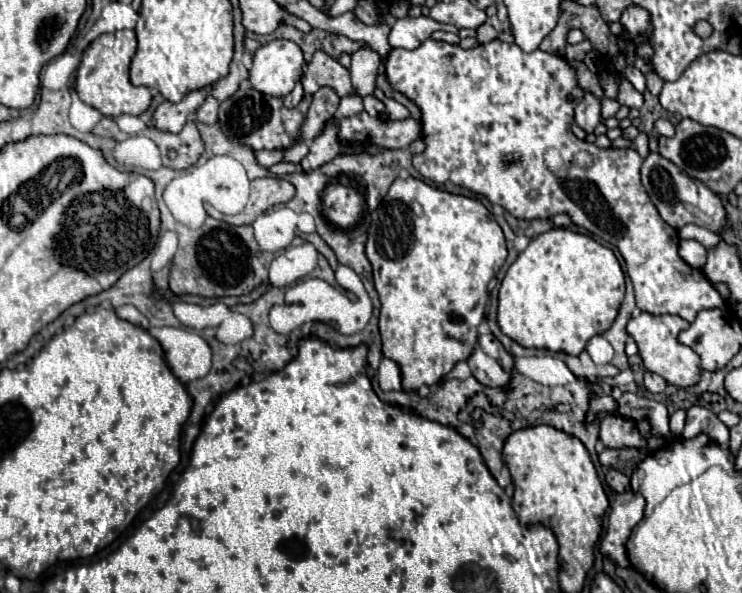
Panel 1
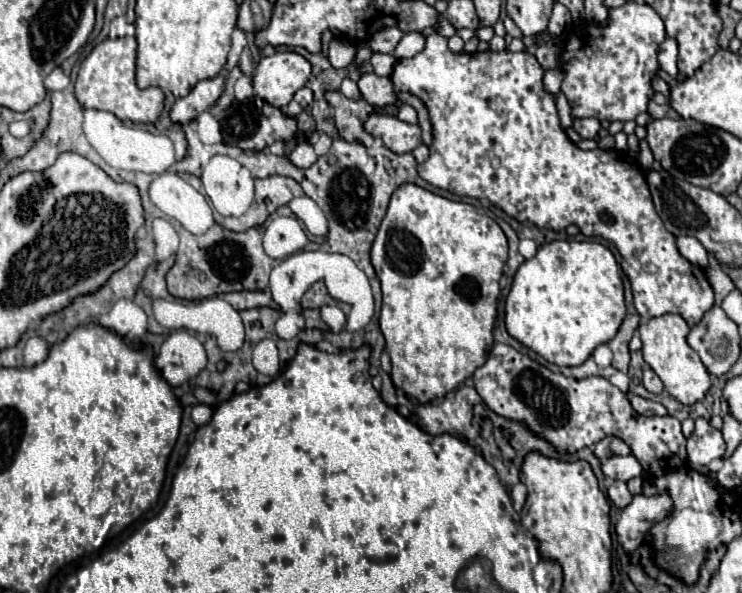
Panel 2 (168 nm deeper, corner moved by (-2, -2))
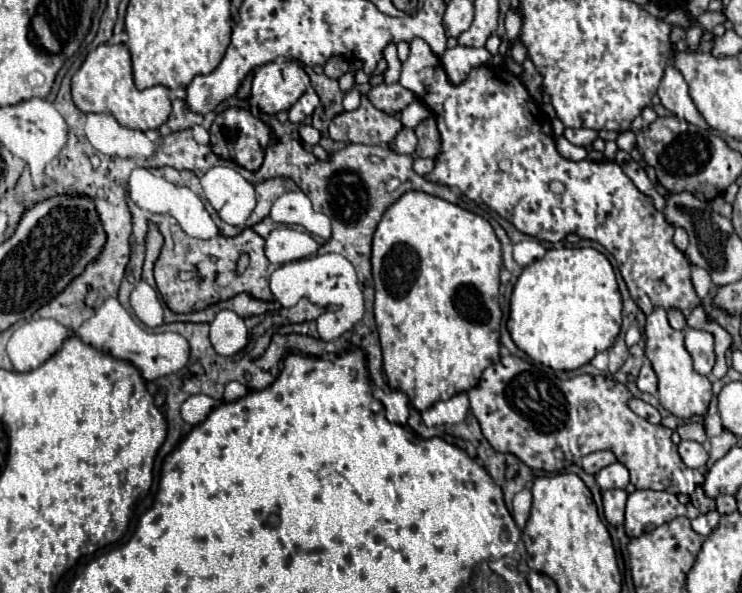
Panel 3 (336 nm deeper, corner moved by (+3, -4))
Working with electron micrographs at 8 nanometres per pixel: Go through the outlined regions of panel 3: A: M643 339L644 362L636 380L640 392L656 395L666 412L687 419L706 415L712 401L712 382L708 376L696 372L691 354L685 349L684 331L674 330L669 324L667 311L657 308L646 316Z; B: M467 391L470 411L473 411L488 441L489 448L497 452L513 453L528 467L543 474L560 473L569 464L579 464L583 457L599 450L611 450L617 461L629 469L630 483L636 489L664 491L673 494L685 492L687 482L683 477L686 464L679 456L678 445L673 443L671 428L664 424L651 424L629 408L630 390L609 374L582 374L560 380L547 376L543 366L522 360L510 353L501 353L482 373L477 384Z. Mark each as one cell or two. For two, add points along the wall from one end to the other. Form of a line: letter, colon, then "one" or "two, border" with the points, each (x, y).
A: two, border (646, 359), (657, 378), (656, 394)
B: one

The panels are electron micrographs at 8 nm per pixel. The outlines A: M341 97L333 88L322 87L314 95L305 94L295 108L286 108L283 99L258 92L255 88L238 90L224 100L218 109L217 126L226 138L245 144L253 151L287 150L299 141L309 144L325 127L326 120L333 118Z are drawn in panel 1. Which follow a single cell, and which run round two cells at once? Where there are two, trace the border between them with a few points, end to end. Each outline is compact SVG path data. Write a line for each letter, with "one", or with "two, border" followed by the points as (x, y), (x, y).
A: two, border (311, 95), (307, 114), (299, 131), (299, 140)

